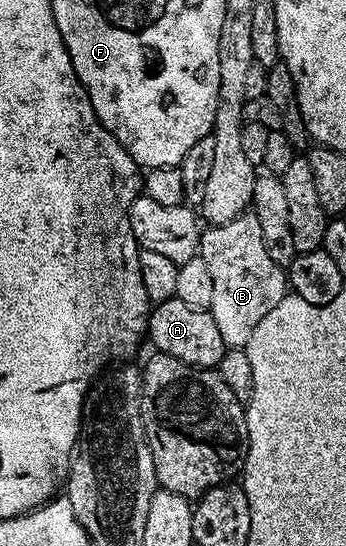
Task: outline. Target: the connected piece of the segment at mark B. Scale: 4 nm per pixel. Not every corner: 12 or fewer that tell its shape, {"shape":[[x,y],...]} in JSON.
{"shape":[[254,213],[208,226],[199,254],[228,348],[288,294]]}

